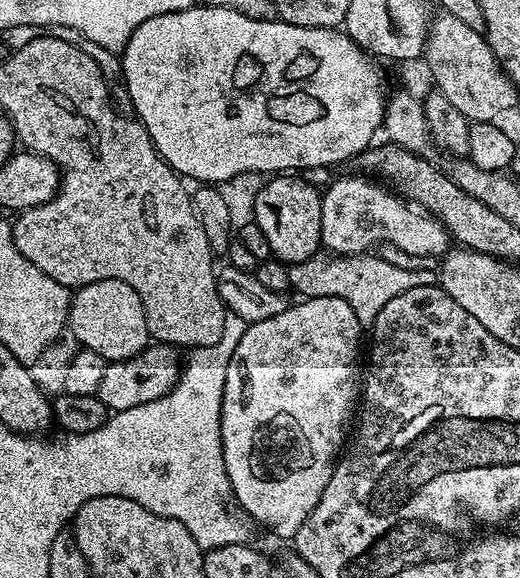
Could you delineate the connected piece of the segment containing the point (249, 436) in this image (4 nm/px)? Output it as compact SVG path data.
M309 297L297 300L297 302L297 305L296 302L289 304L288 309L282 311L282 315L274 315L274 319L253 321L245 328L242 343L234 347L234 355L226 371L226 387L222 395L222 447L224 448L226 475L232 484L235 504L249 518L252 516L258 524L265 525L274 536L288 537L288 539L295 538L298 527L306 523L306 515L310 515L310 511L318 507L318 499L322 499L322 491L326 491L326 483L330 483L332 470L336 468L336 462L349 440L354 418L358 413L358 398L362 393L362 369L361 366L356 366L359 361L360 364L362 361L362 345L360 349L362 326L358 315L354 315L350 303L346 303L346 299L337 297Z

